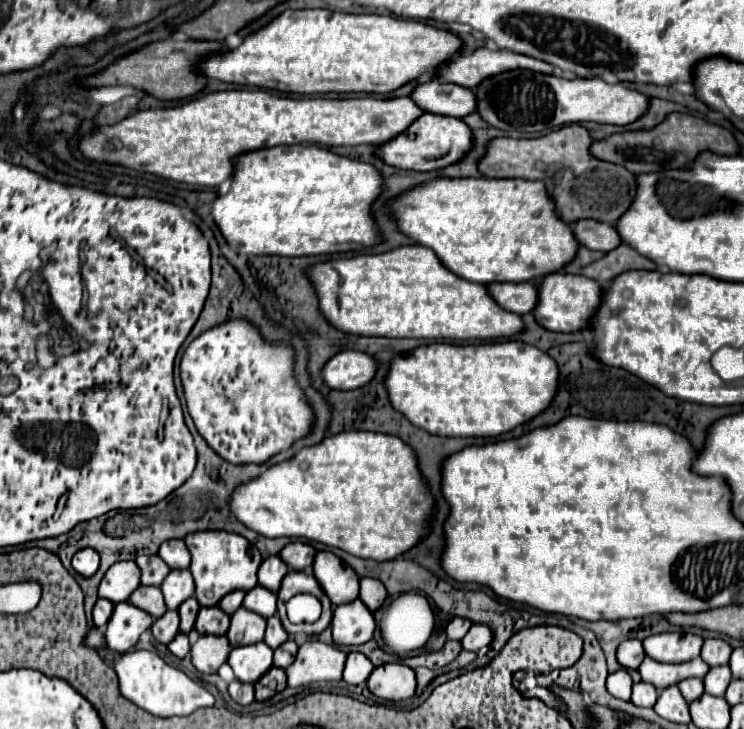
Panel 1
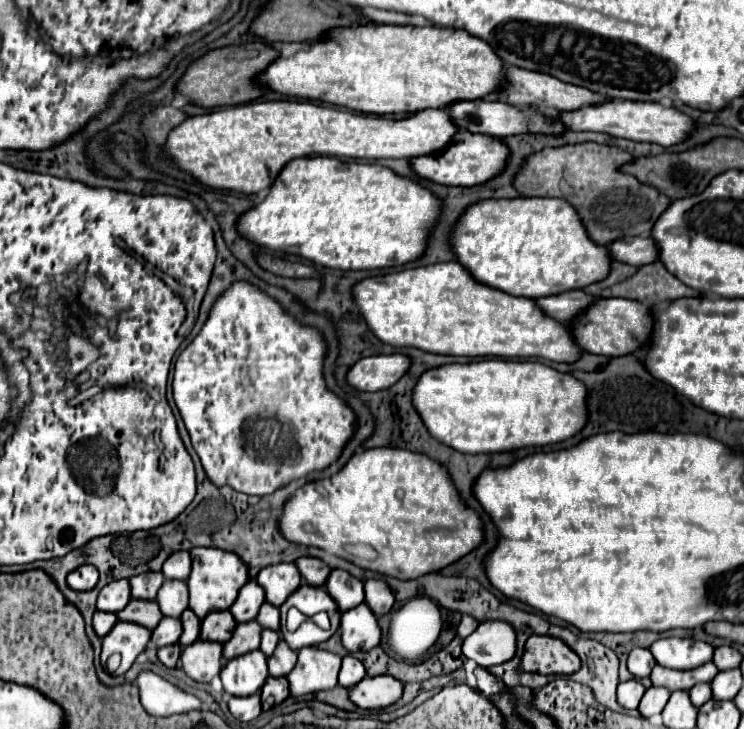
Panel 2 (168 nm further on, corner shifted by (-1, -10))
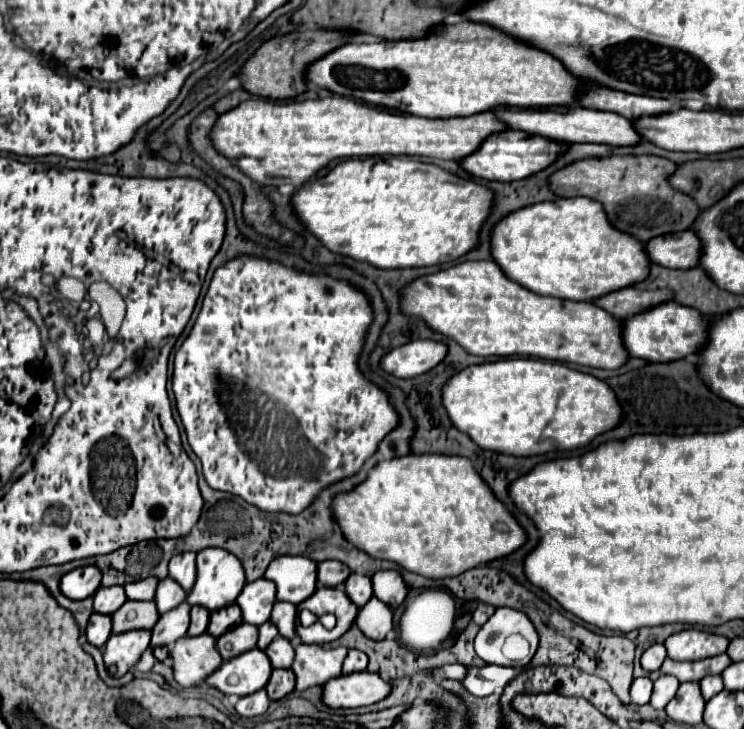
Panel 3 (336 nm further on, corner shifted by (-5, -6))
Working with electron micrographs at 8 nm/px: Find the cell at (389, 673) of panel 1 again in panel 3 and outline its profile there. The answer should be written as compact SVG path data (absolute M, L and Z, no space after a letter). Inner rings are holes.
M371 672L341 674L323 684L323 704L327 708L359 708L383 700L389 694L389 682Z

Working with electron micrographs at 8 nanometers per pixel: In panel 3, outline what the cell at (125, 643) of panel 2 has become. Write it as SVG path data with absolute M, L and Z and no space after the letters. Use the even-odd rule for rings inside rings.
M123 632L123 634L113 634L105 642L105 666L115 664L117 666L117 676L121 678L137 660L141 654L149 648L149 638L151 632Z

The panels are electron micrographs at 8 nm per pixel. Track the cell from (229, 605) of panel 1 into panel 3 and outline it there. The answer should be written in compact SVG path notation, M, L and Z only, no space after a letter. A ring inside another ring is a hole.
M265 578L245 584L237 598L237 604L243 612L243 622L261 626L271 616L275 604L275 584L271 584Z

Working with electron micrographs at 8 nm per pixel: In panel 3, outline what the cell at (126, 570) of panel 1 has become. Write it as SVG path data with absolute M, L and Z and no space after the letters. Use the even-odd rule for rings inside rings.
M123 586L99 588L93 598L95 598L93 610L95 610L97 614L107 614L107 616L111 616L115 610L119 610L119 606L127 600Z

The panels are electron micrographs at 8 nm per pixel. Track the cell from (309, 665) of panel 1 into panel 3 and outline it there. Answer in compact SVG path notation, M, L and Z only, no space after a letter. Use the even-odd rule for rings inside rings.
M297 644L293 672L297 676L295 690L301 692L311 686L323 686L327 680L337 678L341 674L343 660L347 656L347 648L323 648L317 644Z

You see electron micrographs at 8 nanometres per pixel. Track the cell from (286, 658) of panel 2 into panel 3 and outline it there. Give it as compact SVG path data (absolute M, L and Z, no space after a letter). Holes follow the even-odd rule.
M277 636L277 638L269 644L269 648L265 650L265 654L269 656L273 668L291 668L293 656L295 656L295 652L293 652L293 642L287 640L287 638L283 638L283 636Z

